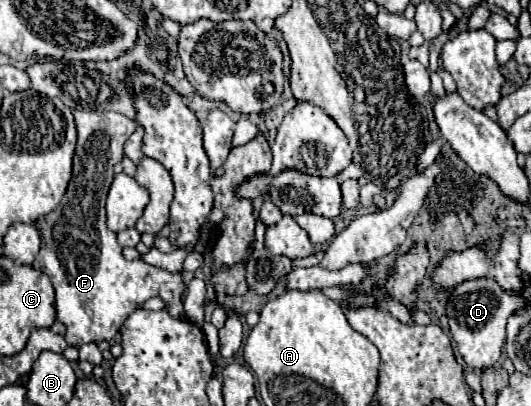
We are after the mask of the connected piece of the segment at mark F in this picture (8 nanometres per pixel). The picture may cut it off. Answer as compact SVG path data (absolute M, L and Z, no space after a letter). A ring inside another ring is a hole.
M74 111L76 119L76 129L78 129L78 145L76 145L76 155L74 155L74 169L72 169L72 181L60 201L60 205L48 215L52 223L42 221L42 217L36 221L36 227L42 237L40 253L36 261L32 263L34 269L42 271L44 275L50 277L54 291L56 291L56 319L66 325L66 341L68 345L80 347L84 343L92 341L110 341L126 321L130 313L134 313L146 299L150 297L160 297L166 303L166 311L176 317L184 319L184 309L182 309L182 295L186 291L182 273L170 273L166 269L148 265L144 261L128 261L122 255L122 247L116 241L116 233L106 227L106 211L104 211L104 201L110 189L110 183L114 179L114 165L122 161L124 157L124 143L126 139L136 131L136 121L130 117L124 117L114 111Z

